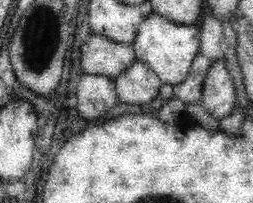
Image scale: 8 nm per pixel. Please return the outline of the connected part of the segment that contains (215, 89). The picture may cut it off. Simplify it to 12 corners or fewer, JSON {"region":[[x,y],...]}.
{"region":[[224,58],[212,61],[200,103],[221,121],[237,102]]}

